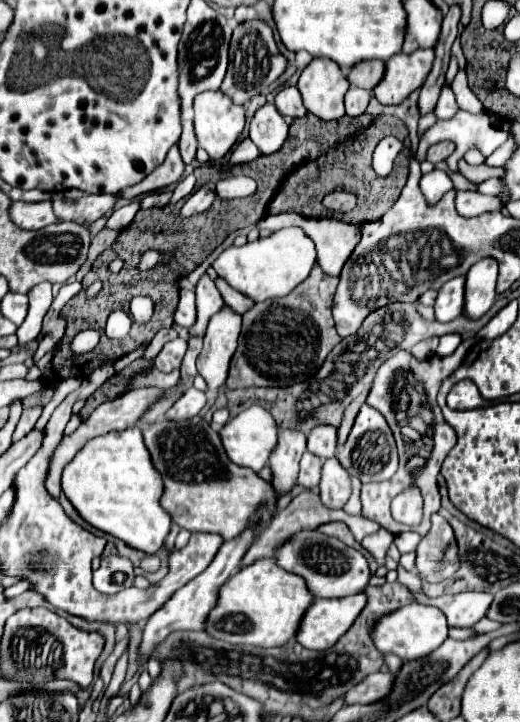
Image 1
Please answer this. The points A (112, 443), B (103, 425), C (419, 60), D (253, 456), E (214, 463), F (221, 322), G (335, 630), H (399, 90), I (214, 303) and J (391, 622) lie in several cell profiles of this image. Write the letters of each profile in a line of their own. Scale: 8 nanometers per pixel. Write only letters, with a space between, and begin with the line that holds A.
A
B
C H
D
E
F
G
I
J

